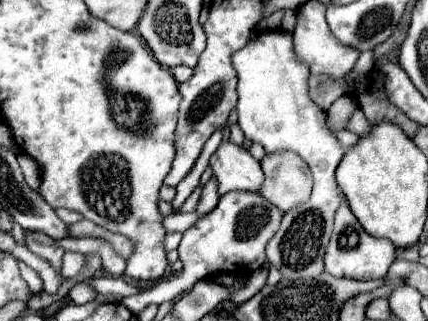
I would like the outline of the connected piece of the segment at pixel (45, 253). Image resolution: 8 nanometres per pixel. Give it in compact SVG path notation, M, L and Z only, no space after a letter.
M25 231L25 243L27 243L27 247L33 253L37 253L43 259L47 259L55 269L61 271L62 258L65 251L59 245L43 245L43 243L39 243L35 239L35 235L33 235L33 231Z

